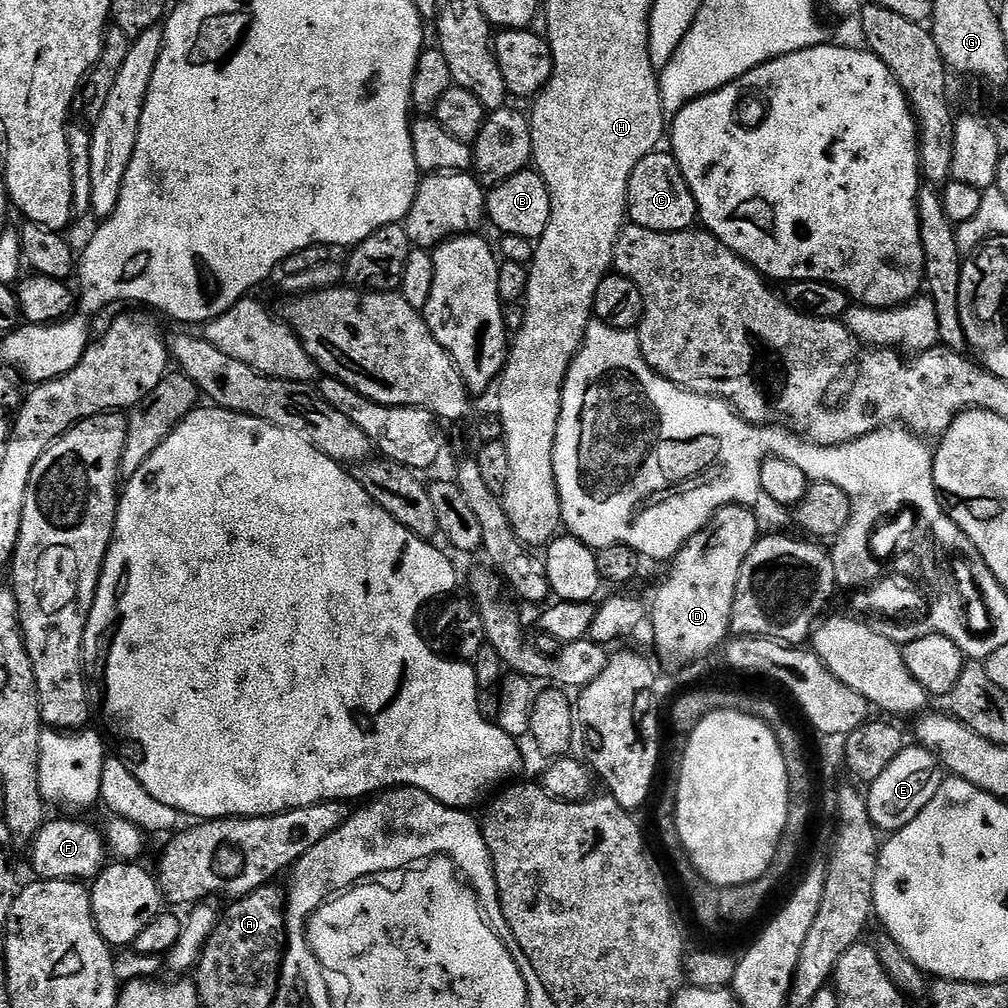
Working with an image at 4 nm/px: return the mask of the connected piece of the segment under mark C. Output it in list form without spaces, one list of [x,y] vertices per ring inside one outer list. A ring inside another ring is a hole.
[[[671,151],[646,154],[646,158],[634,166],[628,187],[627,219],[646,230],[659,232],[687,232],[697,223],[696,199]]]

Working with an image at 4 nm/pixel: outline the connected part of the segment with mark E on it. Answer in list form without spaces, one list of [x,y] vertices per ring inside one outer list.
[[[907,745],[867,789],[868,813],[877,829],[891,834],[909,825],[933,800],[945,776],[939,757],[920,745]]]

